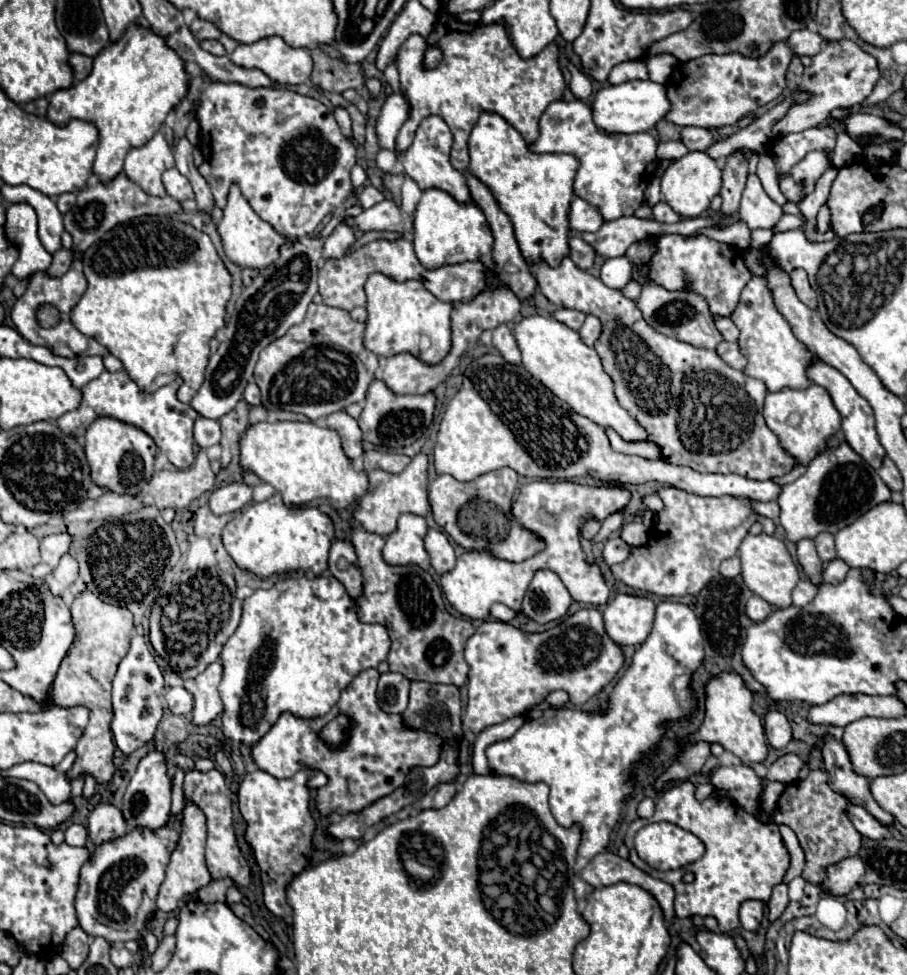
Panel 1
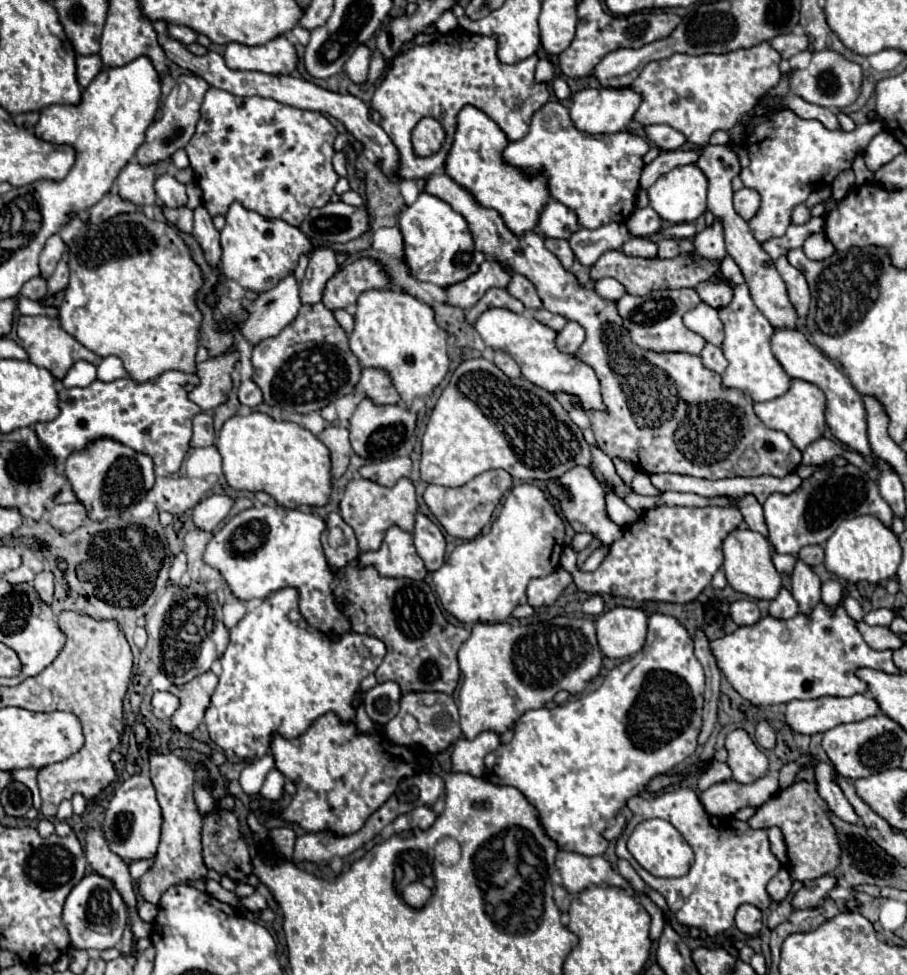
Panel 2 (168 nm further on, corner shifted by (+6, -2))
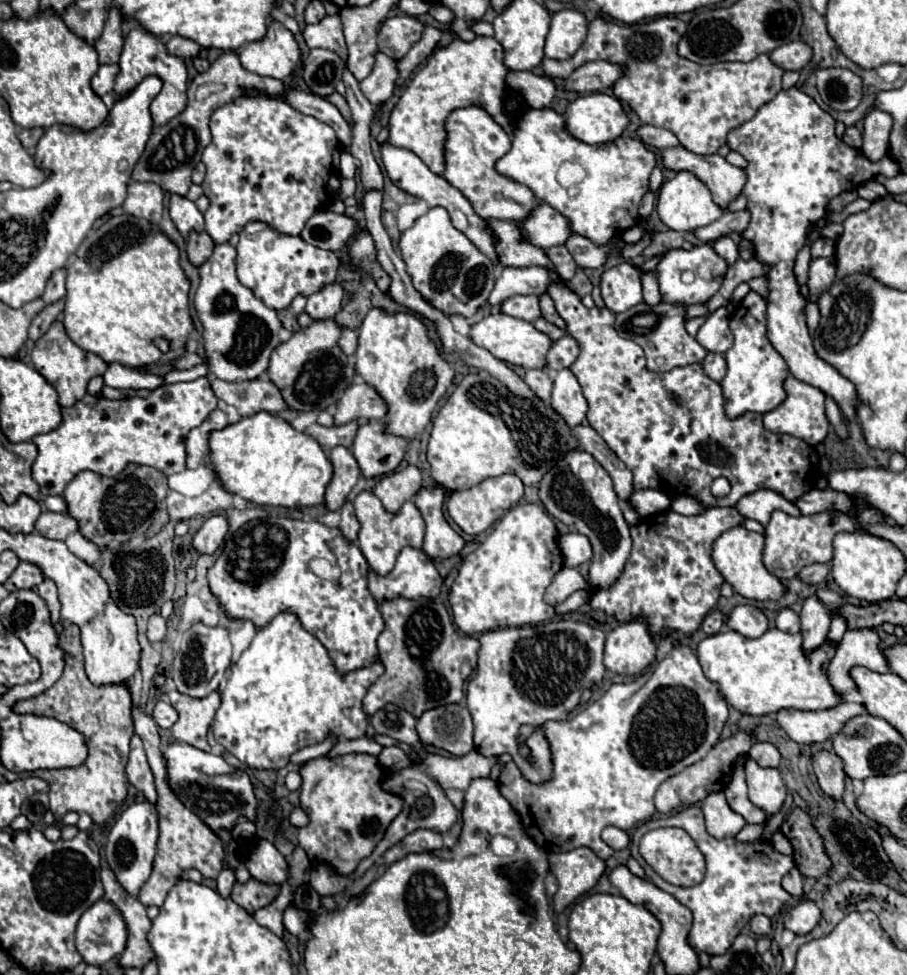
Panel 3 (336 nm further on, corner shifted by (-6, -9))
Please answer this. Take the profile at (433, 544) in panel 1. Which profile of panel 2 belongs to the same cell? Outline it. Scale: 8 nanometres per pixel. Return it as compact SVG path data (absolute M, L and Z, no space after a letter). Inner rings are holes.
M417 512L415 516L415 530L413 530L413 540L415 540L415 550L425 562L425 568L435 572L443 564L445 556L445 538L439 530L437 524L433 524L425 514Z

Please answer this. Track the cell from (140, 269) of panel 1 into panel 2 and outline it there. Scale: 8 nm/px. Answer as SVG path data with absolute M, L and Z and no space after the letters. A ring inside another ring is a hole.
M143 212L117 214L101 224L89 226L85 234L69 246L69 284L59 306L59 322L65 332L75 336L85 348L99 356L117 356L135 382L155 380L169 370L195 372L197 334L201 312L195 304L195 292L203 278L193 262L189 248L177 232L165 222L149 220Z

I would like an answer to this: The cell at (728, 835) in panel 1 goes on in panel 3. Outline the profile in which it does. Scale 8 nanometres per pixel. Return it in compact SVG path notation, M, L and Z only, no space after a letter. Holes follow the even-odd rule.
M689 805L673 815L661 817L661 819L651 819L647 823L643 823L631 839L631 857L639 861L639 865L645 869L645 873L649 875L649 879L663 891L671 893L681 905L689 907L693 913L693 927L689 933L689 943L697 949L697 951L705 951L709 955L721 955L725 953L733 939L741 933L741 929L747 925L747 921L757 915L763 913L767 917L773 917L781 911L781 907L785 905L785 901L789 899L789 893L781 887L781 879L783 875L795 867L793 859L789 855L779 853L769 841L753 841L753 843L741 843L735 837L725 837L725 839L715 839L707 833L705 829L705 821L703 821L703 813L697 805ZM657 827L681 827L687 833L691 833L693 841L697 843L699 851L705 855L707 861L707 871L705 871L705 879L695 885L695 887L675 887L671 883L667 883L665 879L661 879L647 863L643 857L637 857L637 847L639 847L639 839Z

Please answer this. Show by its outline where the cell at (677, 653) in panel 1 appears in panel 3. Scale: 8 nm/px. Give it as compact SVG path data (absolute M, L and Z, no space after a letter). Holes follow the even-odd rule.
M663 635L659 641L655 669L651 671L647 683L629 699L621 695L623 693L617 691L617 685L611 685L611 689L599 701L589 701L583 709L565 721L547 721L539 727L543 737L547 737L551 751L551 781L533 785L523 777L513 761L509 761L499 773L497 785L501 795L519 813L527 835L549 853L589 847L599 859L609 859L613 849L601 839L601 831L607 825L631 829L649 819L655 813L653 795L657 787L671 775L677 775L685 767L701 761L719 741L719 735L729 717L727 703L723 697L719 697L719 685L707 681L695 651L669 635Z

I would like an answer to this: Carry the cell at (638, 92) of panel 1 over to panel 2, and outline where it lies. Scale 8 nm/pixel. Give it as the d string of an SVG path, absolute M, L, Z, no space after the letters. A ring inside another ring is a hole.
M587 88L573 94L569 104L569 116L577 130L589 132L589 134L613 134L627 128L627 124L633 120L635 110L639 108L639 94L635 94L629 88Z

